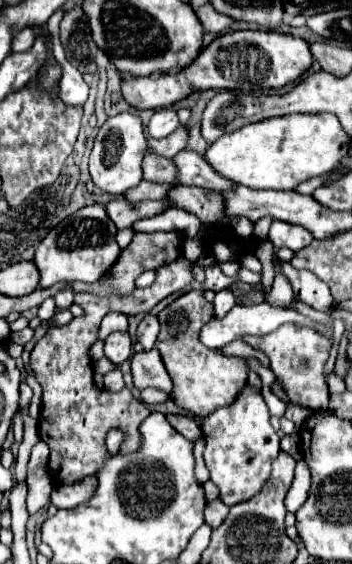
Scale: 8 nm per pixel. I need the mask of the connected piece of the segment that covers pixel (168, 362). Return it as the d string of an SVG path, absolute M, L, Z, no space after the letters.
M189 290L159 312L161 334L155 344L175 384L171 398L181 408L199 416L209 416L221 406L231 406L237 400L237 394L245 388L249 374L243 358L225 358L217 350L201 346L197 330L203 326L201 320L211 320L211 316L213 304L203 300L203 290Z

